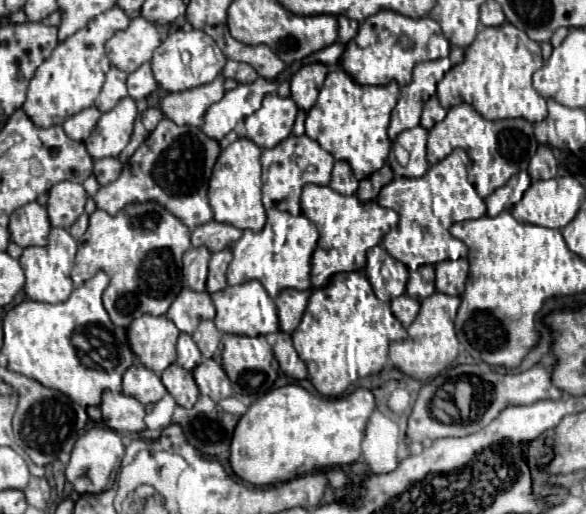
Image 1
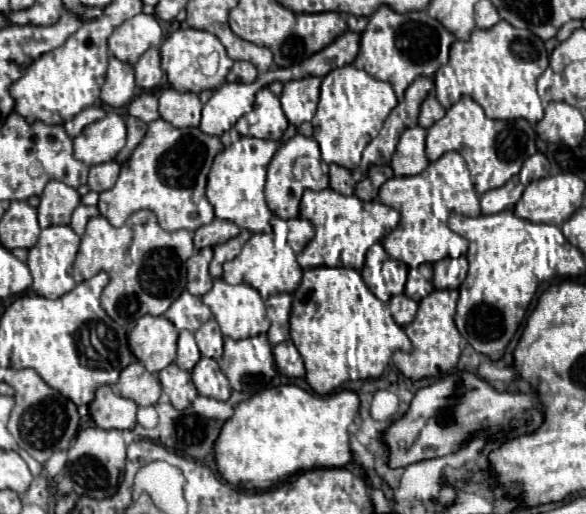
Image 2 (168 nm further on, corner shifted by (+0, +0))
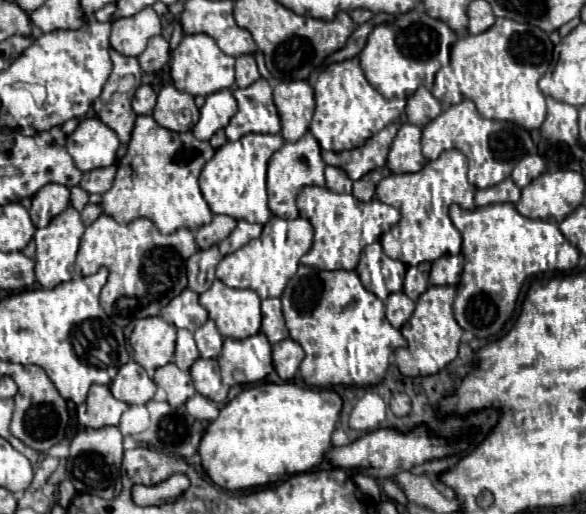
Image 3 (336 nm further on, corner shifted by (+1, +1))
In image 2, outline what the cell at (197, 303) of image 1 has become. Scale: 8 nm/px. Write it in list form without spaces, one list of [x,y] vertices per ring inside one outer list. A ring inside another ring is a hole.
[[[183,291],[177,301],[165,311],[165,317],[177,327],[195,333],[205,321],[211,319],[211,309],[201,301],[201,297]]]

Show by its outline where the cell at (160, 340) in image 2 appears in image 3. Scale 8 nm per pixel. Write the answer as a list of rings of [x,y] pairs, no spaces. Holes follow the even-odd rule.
[[[148,316],[136,320],[128,340],[132,346],[132,360],[138,362],[148,374],[152,374],[156,368],[172,360],[176,328],[172,328],[172,324],[160,316]]]

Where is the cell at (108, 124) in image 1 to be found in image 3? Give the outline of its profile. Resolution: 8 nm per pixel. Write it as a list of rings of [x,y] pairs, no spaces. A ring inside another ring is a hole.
[[[100,118],[82,120],[66,140],[66,148],[82,172],[114,164],[118,146],[116,132]]]

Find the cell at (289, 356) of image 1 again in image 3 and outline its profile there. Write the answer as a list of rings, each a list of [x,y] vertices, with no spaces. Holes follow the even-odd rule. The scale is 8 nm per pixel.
[[[290,338],[272,346],[272,362],[282,380],[292,380],[302,360],[304,360],[302,346]]]

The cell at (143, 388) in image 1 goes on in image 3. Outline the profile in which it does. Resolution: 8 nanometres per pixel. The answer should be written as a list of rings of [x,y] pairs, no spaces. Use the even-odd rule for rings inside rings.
[[[130,360],[128,364],[120,366],[120,372],[110,384],[114,398],[124,400],[126,404],[146,404],[154,398],[156,384],[148,378],[146,370]]]

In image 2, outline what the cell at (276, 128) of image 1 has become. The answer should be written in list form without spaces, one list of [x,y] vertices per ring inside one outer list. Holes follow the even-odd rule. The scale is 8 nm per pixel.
[[[263,87],[255,93],[255,103],[251,113],[237,121],[235,129],[239,135],[259,137],[259,139],[281,139],[289,121],[281,109],[279,97]]]

